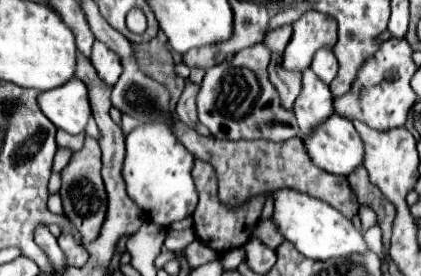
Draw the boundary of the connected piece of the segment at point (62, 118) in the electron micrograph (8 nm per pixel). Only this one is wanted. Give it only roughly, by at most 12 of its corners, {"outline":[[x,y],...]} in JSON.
{"outline":[[77,77],[39,93],[37,105],[73,135],[91,117],[87,87]]}

